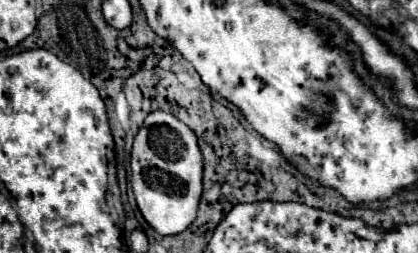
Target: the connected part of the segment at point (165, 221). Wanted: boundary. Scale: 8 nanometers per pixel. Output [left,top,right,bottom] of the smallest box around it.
[131,111,203,235]

